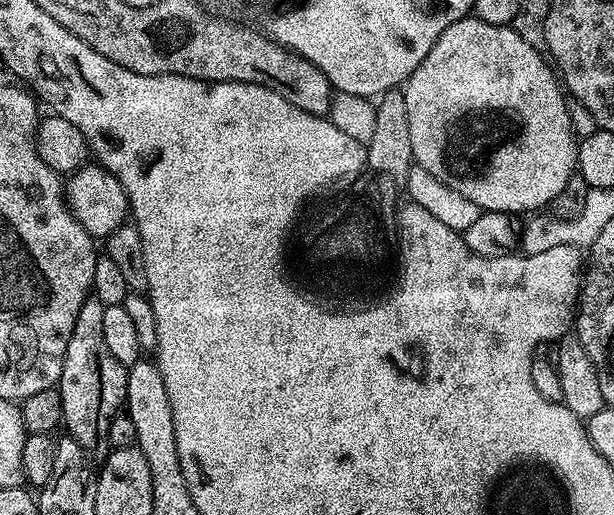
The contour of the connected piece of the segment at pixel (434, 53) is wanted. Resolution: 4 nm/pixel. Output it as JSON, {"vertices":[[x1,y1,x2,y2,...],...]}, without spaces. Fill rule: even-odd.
{"vertices":[[465,18,454,22,446,30,442,30,442,38,434,42,430,54,422,58,418,70,414,70,414,74,408,76,402,91,406,102,406,114,410,118,410,146,413,161,430,174,434,174,434,178,446,182,450,190,458,190,462,198,470,198,470,202,477,204,483,211,532,214,537,210,547,209,558,194,558,190,562,190,562,186,566,186,566,182,577,171,578,140,572,130,568,100,562,91,561,81,557,73,550,67,549,61,542,55,541,49,530,46,530,42,526,42,526,38,522,38,510,26,482,22,475,18]]}

